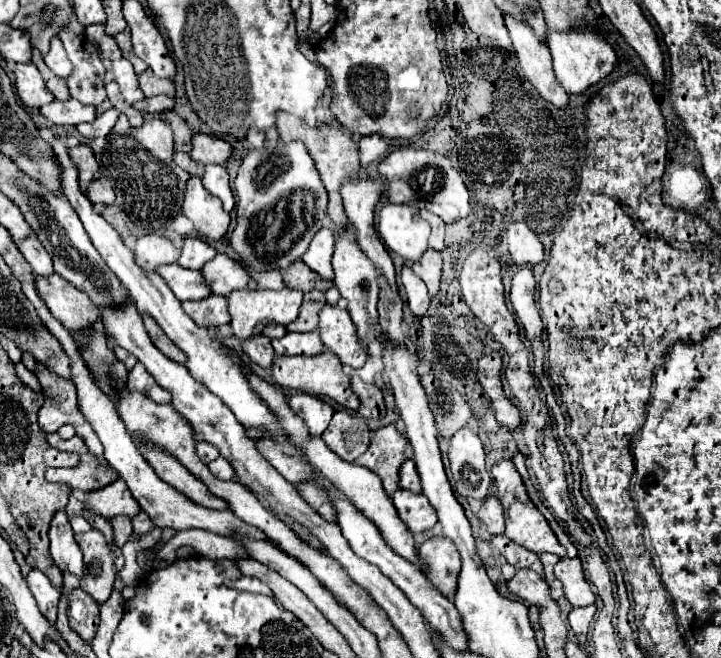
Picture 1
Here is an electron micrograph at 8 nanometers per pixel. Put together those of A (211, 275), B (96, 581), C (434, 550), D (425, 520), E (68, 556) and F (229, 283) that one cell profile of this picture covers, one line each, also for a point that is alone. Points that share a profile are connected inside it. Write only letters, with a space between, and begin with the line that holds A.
A F
B
C
D
E

